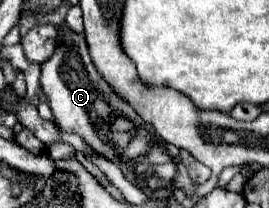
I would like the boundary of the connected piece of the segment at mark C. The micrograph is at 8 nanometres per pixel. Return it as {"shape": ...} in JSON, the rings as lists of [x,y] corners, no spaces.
{"shape":[[[60,24],[58,30],[62,32],[62,40],[60,46],[56,48],[56,54],[46,60],[42,64],[42,76],[40,76],[40,84],[44,94],[48,96],[48,104],[54,112],[54,120],[56,124],[66,130],[66,132],[76,132],[86,144],[94,146],[94,150],[106,154],[114,164],[120,164],[120,158],[116,156],[116,150],[102,140],[98,126],[108,126],[108,122],[112,122],[116,116],[124,114],[126,118],[130,118],[134,124],[144,126],[148,132],[152,132],[152,128],[148,124],[144,124],[132,110],[130,106],[126,106],[112,90],[110,86],[104,82],[104,78],[98,74],[98,70],[94,68],[90,54],[88,54],[88,46],[82,34],[70,32],[70,28],[66,24]]]}

